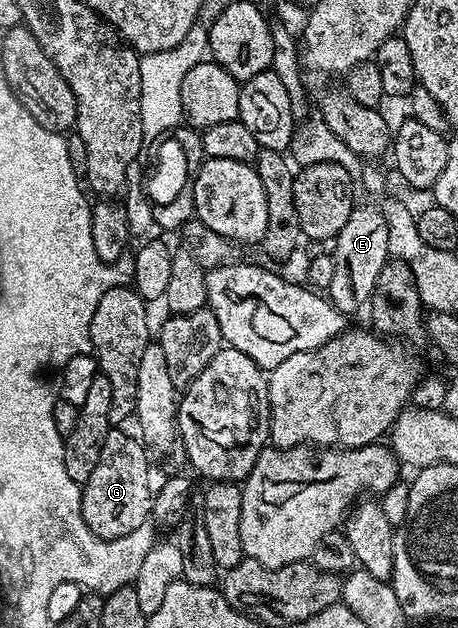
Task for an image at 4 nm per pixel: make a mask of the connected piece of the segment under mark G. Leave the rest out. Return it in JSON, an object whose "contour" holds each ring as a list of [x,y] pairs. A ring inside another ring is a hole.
{"contour":[[[126,435],[123,439],[111,437],[106,440],[104,449],[100,449],[100,461],[96,461],[96,469],[92,469],[92,477],[81,484],[82,516],[101,539],[119,539],[144,525],[151,518],[152,487],[150,489],[150,463],[146,460],[148,451],[137,438]]]}

